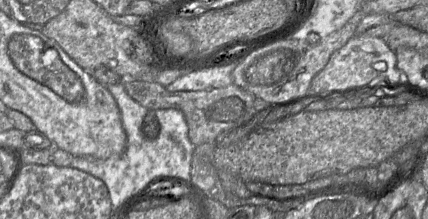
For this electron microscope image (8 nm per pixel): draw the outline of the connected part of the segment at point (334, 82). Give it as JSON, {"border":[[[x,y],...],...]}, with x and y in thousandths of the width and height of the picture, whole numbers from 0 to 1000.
{"border":[[[825,164],[801,215],[773,251],[762,301],[731,352],[722,425],[771,429],[790,416],[801,429],[815,429],[843,406],[888,402],[904,384],[928,379],[935,365],[944,370],[946,342],[928,306],[923,237],[895,174]]]}

